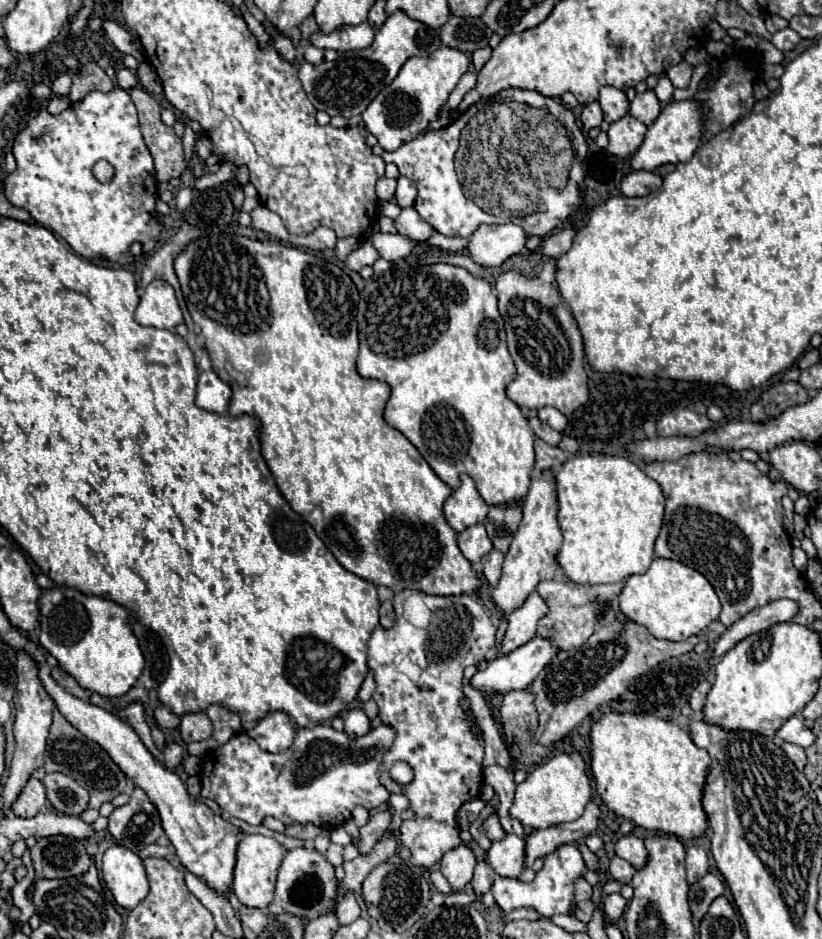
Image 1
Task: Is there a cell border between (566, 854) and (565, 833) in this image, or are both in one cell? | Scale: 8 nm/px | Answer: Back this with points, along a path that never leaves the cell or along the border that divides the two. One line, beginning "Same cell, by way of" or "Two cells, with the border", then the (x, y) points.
Two cells, with the border (544, 858), (547, 855), (549, 855), (549, 853), (555, 851), (555, 849), (561, 847), (561, 845), (573, 844)

